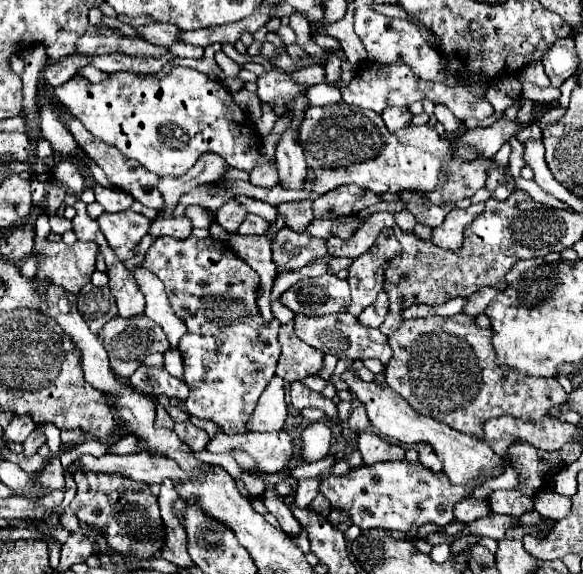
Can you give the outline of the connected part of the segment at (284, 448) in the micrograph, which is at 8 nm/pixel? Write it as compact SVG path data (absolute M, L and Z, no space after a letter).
M286 431L278 433L236 433L226 435L218 433L208 441L206 451L210 453L232 453L246 451L254 461L256 469L248 469L246 473L252 477L260 477L260 473L278 473L288 467L288 459L298 453L298 447L292 445L292 439Z

